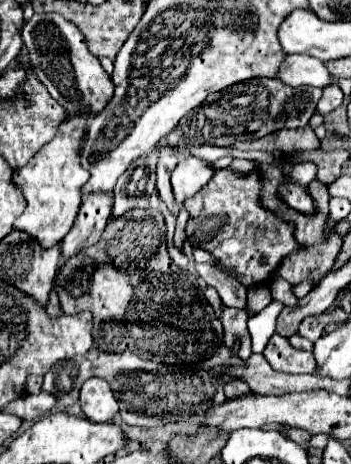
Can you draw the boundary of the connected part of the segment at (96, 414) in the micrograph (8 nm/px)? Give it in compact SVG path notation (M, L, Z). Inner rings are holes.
M91 377L83 383L79 403L81 403L81 409L87 415L87 419L95 421L95 423L107 423L119 411L109 383L99 377Z

